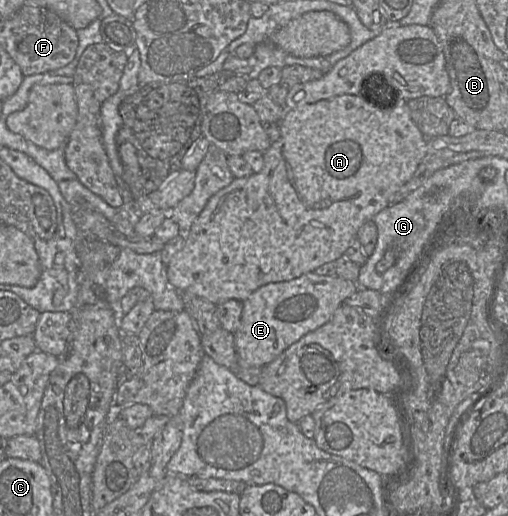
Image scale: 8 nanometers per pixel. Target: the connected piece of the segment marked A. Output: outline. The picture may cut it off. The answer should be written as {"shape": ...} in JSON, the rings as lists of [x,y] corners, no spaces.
{"shape":[[[384,84],[378,85],[375,89],[371,88],[371,90],[368,93],[362,93],[361,95],[344,94],[333,98],[324,99],[313,104],[303,105],[299,108],[286,109],[285,114],[283,115],[282,119],[279,122],[279,129],[280,129],[280,138],[277,141],[272,142],[271,146],[266,151],[263,152],[264,165],[261,171],[257,173],[252,173],[251,175],[246,177],[234,178],[234,180],[227,187],[221,189],[215,195],[213,195],[209,199],[204,209],[199,214],[199,216],[192,223],[190,230],[184,234],[185,235],[184,246],[171,258],[171,260],[165,267],[166,278],[170,286],[175,288],[178,292],[188,293],[196,297],[203,298],[215,305],[224,303],[230,299],[245,301],[255,290],[268,283],[293,280],[305,273],[314,272],[316,268],[322,266],[323,264],[336,261],[339,257],[344,255],[345,251],[350,246],[352,240],[356,238],[357,231],[359,230],[359,228],[364,223],[368,221],[373,221],[376,214],[378,214],[384,208],[390,206],[389,198],[393,194],[395,194],[402,185],[404,185],[412,178],[419,164],[421,163],[421,161],[423,160],[424,156],[427,153],[428,138],[419,130],[416,124],[413,122],[408,102],[402,98],[396,100],[396,93],[390,91],[390,89],[388,89]]]}

